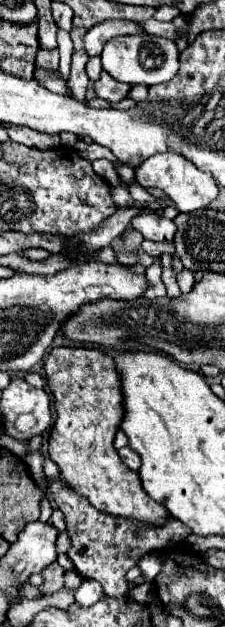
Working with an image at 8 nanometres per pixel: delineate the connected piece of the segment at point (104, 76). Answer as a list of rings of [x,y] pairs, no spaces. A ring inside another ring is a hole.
[[[106,71],[100,73],[100,79],[94,83],[94,91],[96,91],[96,97],[100,99],[106,99],[110,103],[116,103],[116,101],[122,101],[128,91],[130,91],[130,85],[126,83],[118,83],[116,79],[112,79]]]

